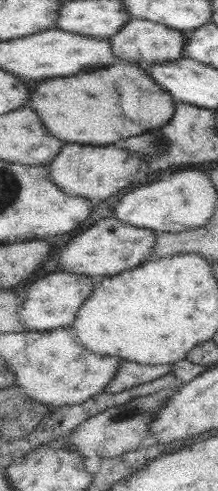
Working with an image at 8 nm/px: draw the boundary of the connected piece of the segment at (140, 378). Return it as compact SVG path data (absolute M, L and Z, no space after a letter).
M123 362L119 373L115 374L115 379L109 383L105 391L113 394L120 393L161 379L163 376L171 373L171 369L173 369L173 365L147 366L147 364L137 362Z

